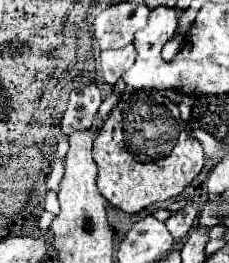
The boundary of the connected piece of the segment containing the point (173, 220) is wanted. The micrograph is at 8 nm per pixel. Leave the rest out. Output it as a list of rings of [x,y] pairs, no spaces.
[[[187,202],[183,210],[173,212],[173,214],[165,220],[165,226],[167,226],[167,230],[171,232],[173,238],[183,238],[183,236],[187,236],[187,232],[191,230],[195,216],[197,216],[197,210],[195,210],[193,202]]]

